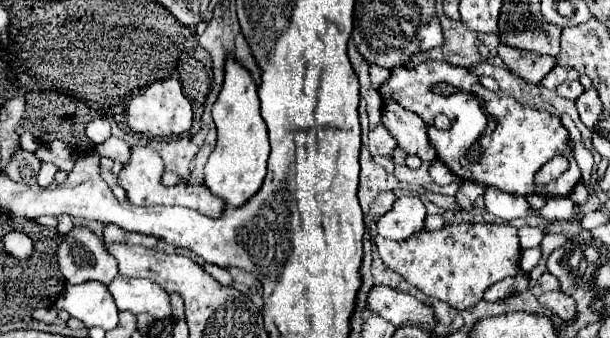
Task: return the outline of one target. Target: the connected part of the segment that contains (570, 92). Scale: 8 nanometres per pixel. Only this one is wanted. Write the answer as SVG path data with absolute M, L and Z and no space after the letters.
M574 80L574 82L562 82L558 88L558 94L560 96L564 96L564 98L570 98L570 100L576 100L582 92L584 92L584 88L582 88L582 84L578 82L578 80Z

